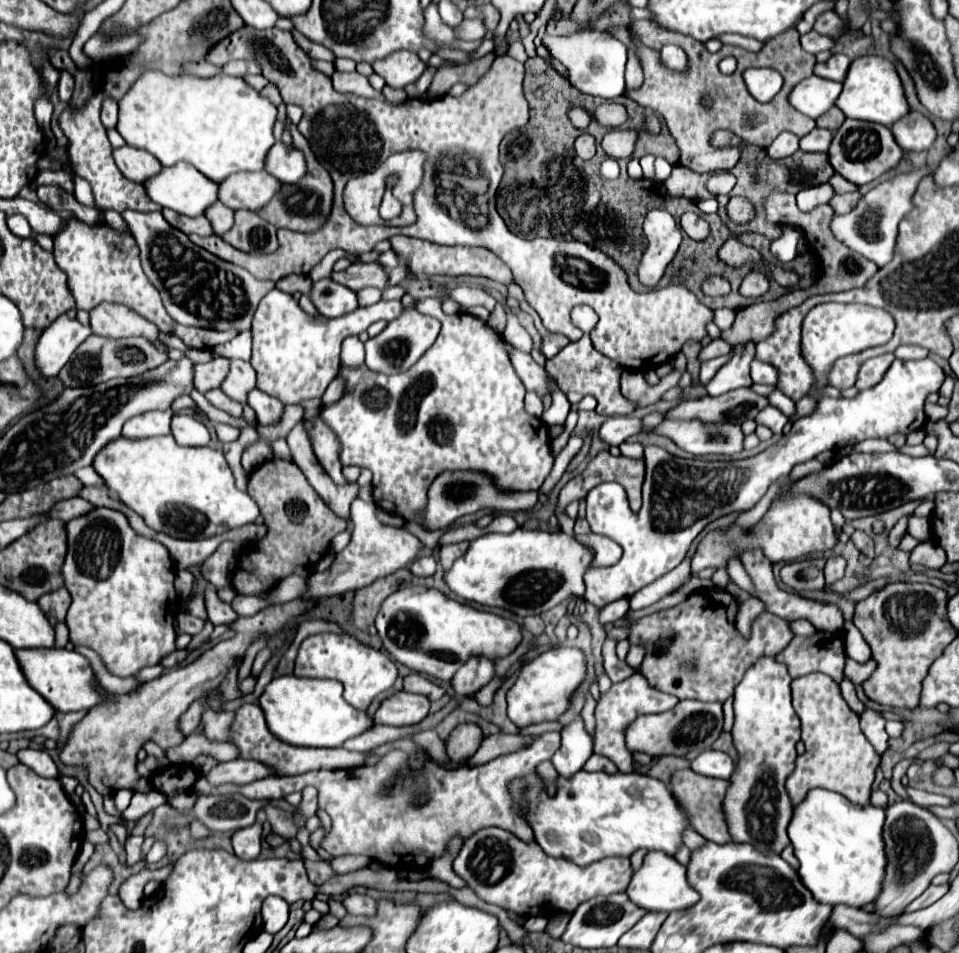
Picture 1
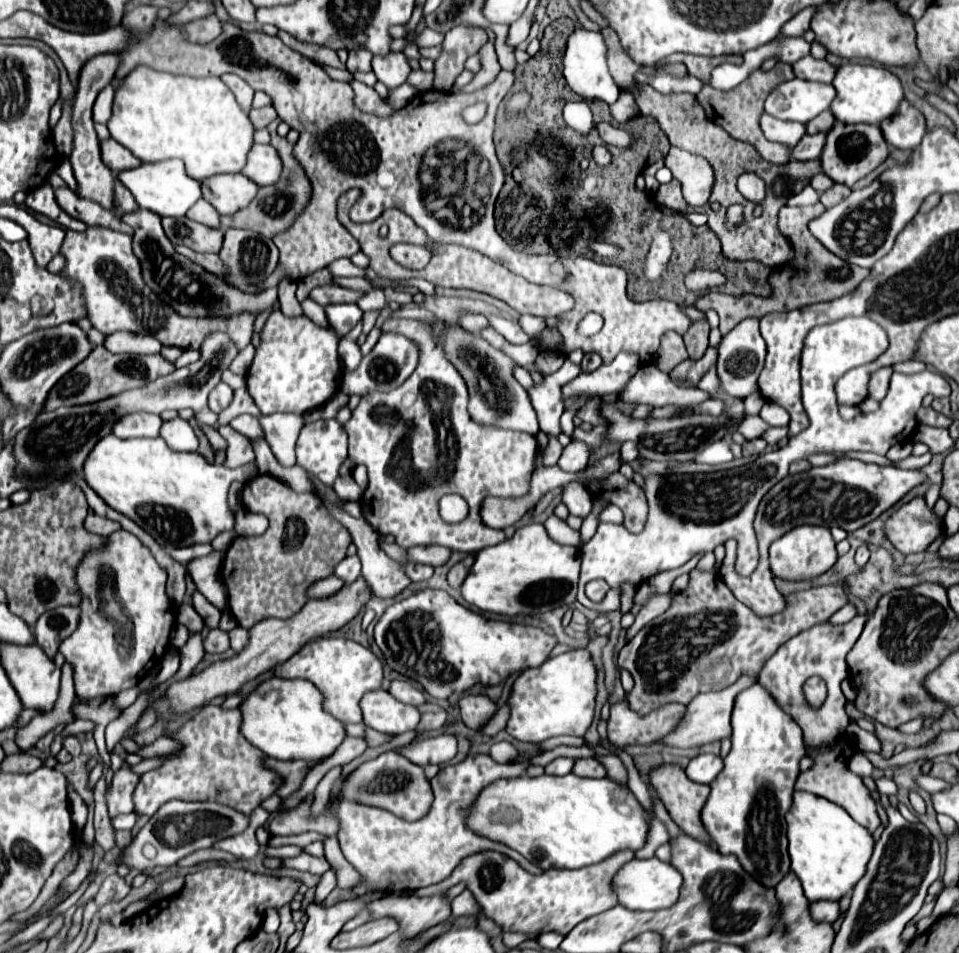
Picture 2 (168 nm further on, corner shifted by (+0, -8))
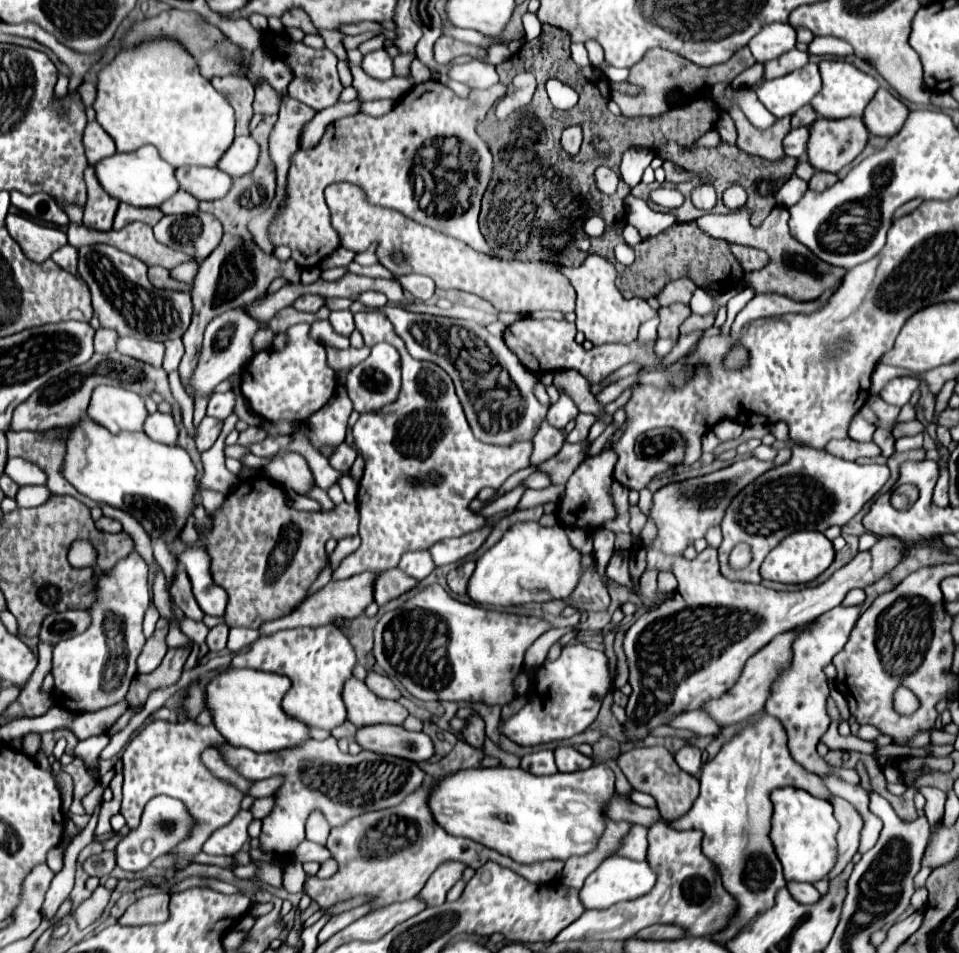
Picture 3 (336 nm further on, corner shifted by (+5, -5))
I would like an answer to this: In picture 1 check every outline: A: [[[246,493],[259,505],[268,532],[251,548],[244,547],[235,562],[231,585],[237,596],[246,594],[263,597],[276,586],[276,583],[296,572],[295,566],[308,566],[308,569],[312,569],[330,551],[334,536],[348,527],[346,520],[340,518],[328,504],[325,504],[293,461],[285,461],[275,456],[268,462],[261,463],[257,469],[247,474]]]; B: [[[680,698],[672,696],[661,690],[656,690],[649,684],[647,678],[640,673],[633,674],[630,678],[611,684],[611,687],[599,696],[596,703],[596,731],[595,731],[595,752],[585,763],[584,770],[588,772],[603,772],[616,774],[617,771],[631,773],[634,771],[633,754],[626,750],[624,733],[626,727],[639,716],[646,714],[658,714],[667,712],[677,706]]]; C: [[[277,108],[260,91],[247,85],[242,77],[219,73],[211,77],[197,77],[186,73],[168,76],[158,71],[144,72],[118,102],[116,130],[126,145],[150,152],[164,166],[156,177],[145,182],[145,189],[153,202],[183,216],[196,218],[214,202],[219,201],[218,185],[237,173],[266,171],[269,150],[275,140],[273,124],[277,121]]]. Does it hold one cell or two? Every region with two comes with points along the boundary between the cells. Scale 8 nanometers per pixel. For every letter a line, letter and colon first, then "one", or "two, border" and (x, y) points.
A: one
B: two, border (594, 752), (608, 757), (618, 770)
C: two, border (164, 167), (174, 165), (179, 161), (186, 161), (217, 185)

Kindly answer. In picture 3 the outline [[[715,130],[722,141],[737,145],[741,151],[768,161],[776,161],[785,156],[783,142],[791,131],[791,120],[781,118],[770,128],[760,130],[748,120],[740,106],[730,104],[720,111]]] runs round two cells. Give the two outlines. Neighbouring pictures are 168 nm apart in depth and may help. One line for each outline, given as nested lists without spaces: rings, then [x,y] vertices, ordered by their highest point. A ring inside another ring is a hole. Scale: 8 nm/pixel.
[[[730,104],[723,107],[722,111],[732,117],[736,125],[738,135],[736,145],[741,151],[763,157],[768,161],[780,160],[785,156],[783,142],[788,132],[791,131],[790,118],[781,118],[770,128],[760,130],[748,120],[748,117],[740,110],[740,106]]]
[[[721,110],[715,130],[720,134],[722,141],[726,141],[726,143],[730,143],[730,145],[736,145],[738,135],[735,126],[732,117]]]

